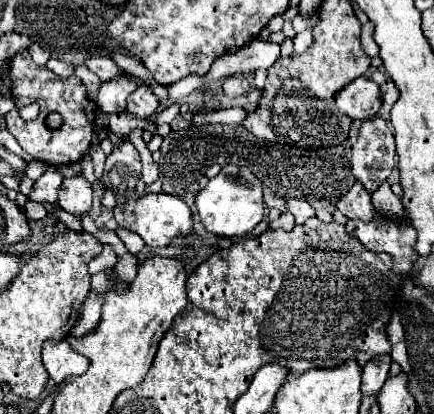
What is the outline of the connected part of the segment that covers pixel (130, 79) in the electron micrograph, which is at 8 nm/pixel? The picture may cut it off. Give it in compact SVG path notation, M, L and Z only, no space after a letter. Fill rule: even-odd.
M125 74L125 78L117 78L117 82L103 82L97 96L97 104L101 112L105 114L125 112L125 100L131 94L133 86L137 86L137 82L141 80L129 74Z

